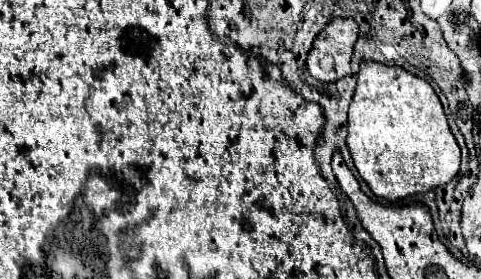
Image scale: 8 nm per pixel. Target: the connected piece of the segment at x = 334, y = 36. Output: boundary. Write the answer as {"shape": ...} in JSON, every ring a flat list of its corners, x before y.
{"shape":[[332,19,314,39,306,57,308,73,318,81,338,81,350,73,350,59,358,39,358,25,354,19]]}

